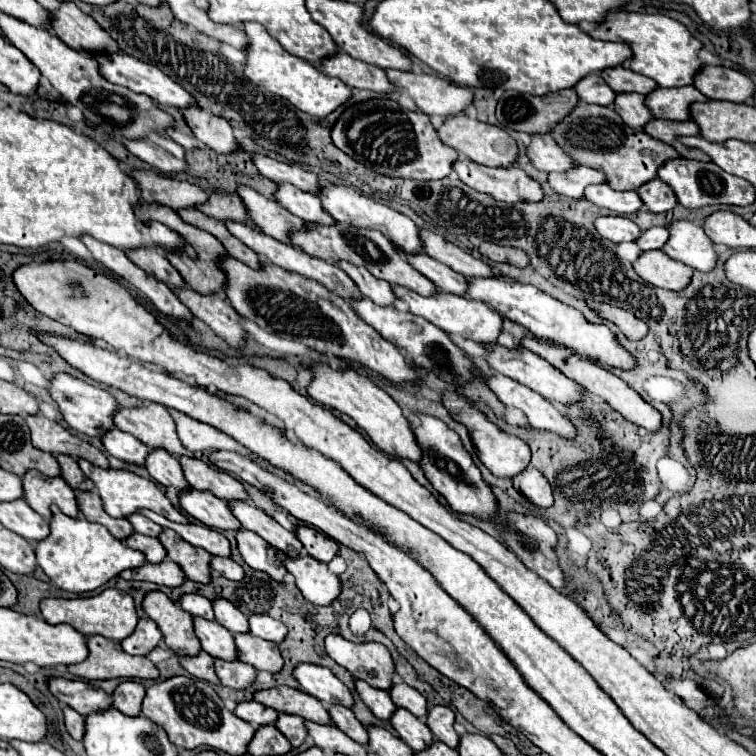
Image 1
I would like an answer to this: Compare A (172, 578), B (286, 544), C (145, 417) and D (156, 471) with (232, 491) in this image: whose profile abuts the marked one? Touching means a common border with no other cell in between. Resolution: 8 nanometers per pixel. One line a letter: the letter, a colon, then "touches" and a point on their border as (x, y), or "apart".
A: apart
B: touches (238, 499)
C: touches (185, 455)
D: touches (182, 472)

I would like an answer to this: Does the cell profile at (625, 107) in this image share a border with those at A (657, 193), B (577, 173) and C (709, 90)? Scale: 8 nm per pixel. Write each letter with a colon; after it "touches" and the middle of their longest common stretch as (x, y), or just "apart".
A: apart
B: apart
C: apart

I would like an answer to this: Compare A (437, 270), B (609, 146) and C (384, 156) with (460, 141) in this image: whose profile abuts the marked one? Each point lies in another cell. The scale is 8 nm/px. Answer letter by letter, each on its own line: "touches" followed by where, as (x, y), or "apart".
A: apart
B: apart
C: touches (446, 144)

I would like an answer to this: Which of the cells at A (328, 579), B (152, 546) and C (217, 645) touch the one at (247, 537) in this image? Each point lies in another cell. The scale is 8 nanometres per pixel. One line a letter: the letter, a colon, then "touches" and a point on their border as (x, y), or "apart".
A: touches (281, 562)
B: apart
C: apart

